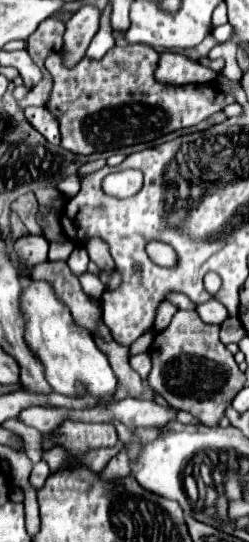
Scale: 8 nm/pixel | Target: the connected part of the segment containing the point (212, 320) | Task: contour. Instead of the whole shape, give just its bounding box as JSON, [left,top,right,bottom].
[196,300,224,324]

